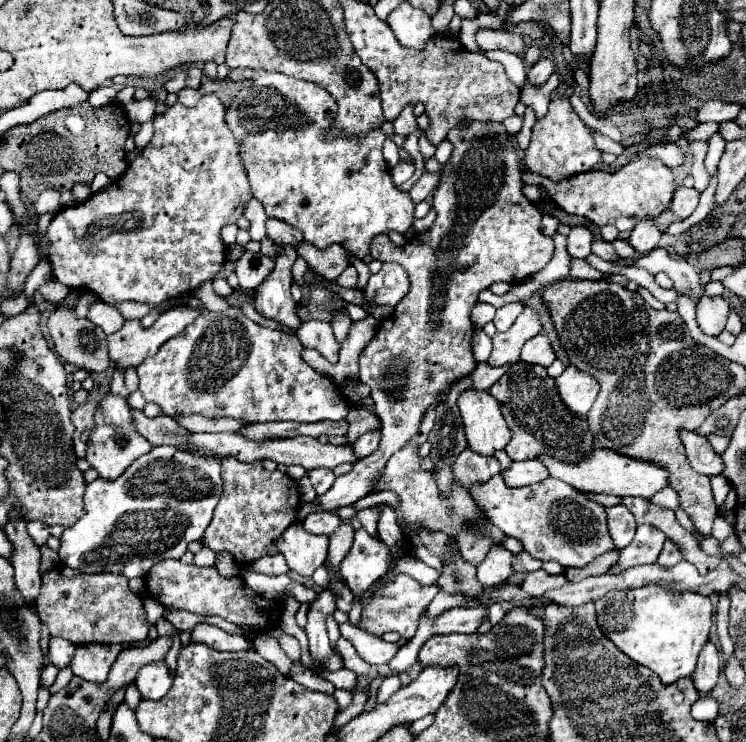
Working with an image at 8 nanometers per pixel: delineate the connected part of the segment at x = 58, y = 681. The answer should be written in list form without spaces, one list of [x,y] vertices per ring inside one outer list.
[[[63,668],[63,670],[57,674],[57,678],[55,678],[53,686],[49,688],[49,690],[51,690],[51,694],[55,694],[55,692],[63,690],[63,688],[65,688],[65,686],[71,682],[71,678],[73,678],[73,672],[71,672],[69,668]]]

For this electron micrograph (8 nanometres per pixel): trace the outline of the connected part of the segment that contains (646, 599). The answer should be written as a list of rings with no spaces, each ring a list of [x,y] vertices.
[[[659,586],[609,592],[595,602],[595,608],[605,636],[631,660],[651,668],[665,684],[693,674],[713,622],[713,602],[709,596],[691,592],[671,594]]]

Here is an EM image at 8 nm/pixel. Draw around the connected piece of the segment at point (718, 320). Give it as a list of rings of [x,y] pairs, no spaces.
[[[703,296],[697,304],[697,324],[709,336],[717,336],[725,328],[727,316],[729,316],[729,304],[721,296],[717,298]]]

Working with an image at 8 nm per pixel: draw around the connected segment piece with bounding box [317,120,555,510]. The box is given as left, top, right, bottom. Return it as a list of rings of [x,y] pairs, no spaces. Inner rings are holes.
[[[465,120],[461,126],[451,128],[447,140],[453,144],[453,154],[445,164],[443,176],[433,192],[433,208],[437,210],[437,220],[433,226],[411,238],[407,246],[397,248],[385,234],[379,234],[371,242],[371,256],[379,262],[401,264],[411,282],[409,294],[395,306],[393,314],[381,322],[375,338],[359,356],[359,380],[371,388],[371,398],[375,402],[375,412],[383,422],[381,446],[375,454],[361,458],[351,472],[339,476],[335,484],[317,498],[321,510],[335,510],[339,506],[349,506],[355,500],[371,492],[371,482],[375,482],[377,472],[383,470],[387,458],[397,450],[407,446],[411,438],[419,432],[419,426],[439,394],[459,376],[475,370],[477,360],[471,352],[471,338],[475,326],[471,324],[471,310],[477,304],[477,294],[495,282],[519,282],[537,270],[545,268],[553,258],[555,244],[551,236],[541,232],[541,210],[527,200],[523,194],[523,172],[519,152],[509,134],[491,134],[493,128],[505,128],[501,122],[473,122]]]

